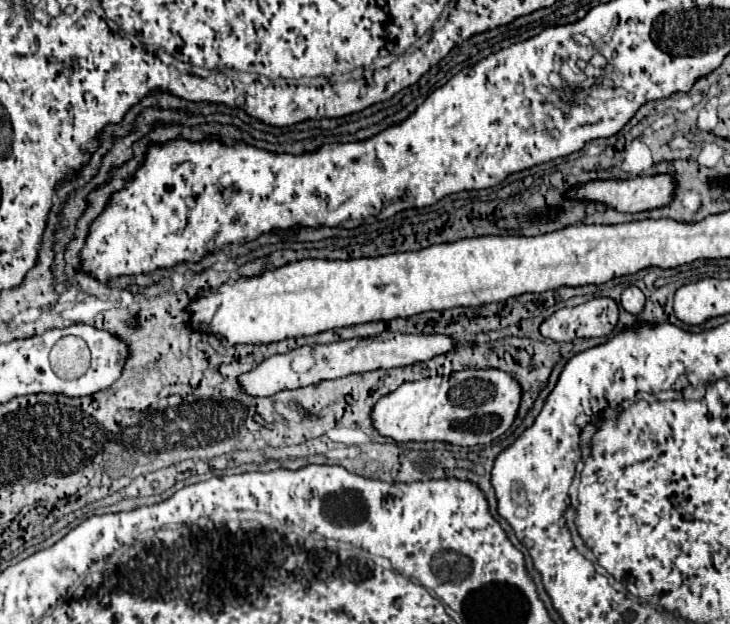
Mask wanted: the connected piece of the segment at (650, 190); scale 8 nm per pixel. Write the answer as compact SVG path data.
M655 175L655 177L635 177L635 179L619 179L619 181L589 181L581 187L569 189L569 197L573 199L589 199L609 203L613 209L623 213L639 213L655 207L663 207L673 199L675 179L671 175Z

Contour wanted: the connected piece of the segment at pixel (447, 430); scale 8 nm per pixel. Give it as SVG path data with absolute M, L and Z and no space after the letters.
M463 369L447 377L411 381L381 397L371 409L373 429L397 443L443 441L459 447L485 445L503 435L519 409L521 387L499 369Z

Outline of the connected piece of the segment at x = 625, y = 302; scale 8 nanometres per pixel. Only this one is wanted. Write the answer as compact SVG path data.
M627 287L621 295L621 305L625 311L629 311L631 315L639 315L643 311L645 305L645 295L639 287Z

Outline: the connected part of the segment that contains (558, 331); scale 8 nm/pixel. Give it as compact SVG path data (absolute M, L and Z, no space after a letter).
M597 297L577 307L557 309L541 323L539 333L557 343L573 341L575 337L601 337L611 333L617 317L617 303L609 297Z

